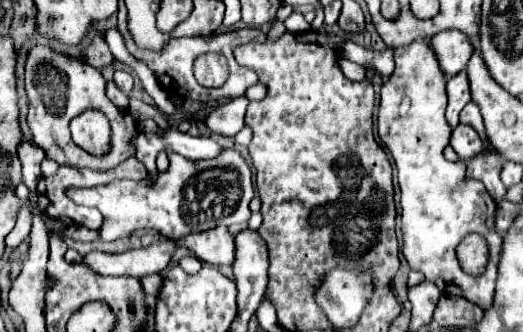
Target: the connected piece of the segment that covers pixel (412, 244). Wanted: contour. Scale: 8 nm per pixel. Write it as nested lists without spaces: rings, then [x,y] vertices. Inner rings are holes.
[[[416,40],[400,46],[394,50],[394,60],[396,68],[380,88],[378,136],[390,150],[398,168],[402,192],[402,252],[410,268],[432,280],[442,294],[464,296],[488,310],[488,306],[492,306],[498,254],[502,248],[502,236],[494,228],[496,204],[490,204],[492,198],[482,182],[466,178],[464,162],[448,162],[442,154],[450,144],[452,128],[444,118],[448,102],[446,76],[440,70],[440,62],[436,62],[436,52],[430,42]],[[468,234],[480,234],[488,242],[488,266],[480,278],[464,274],[456,258],[456,246]]]

